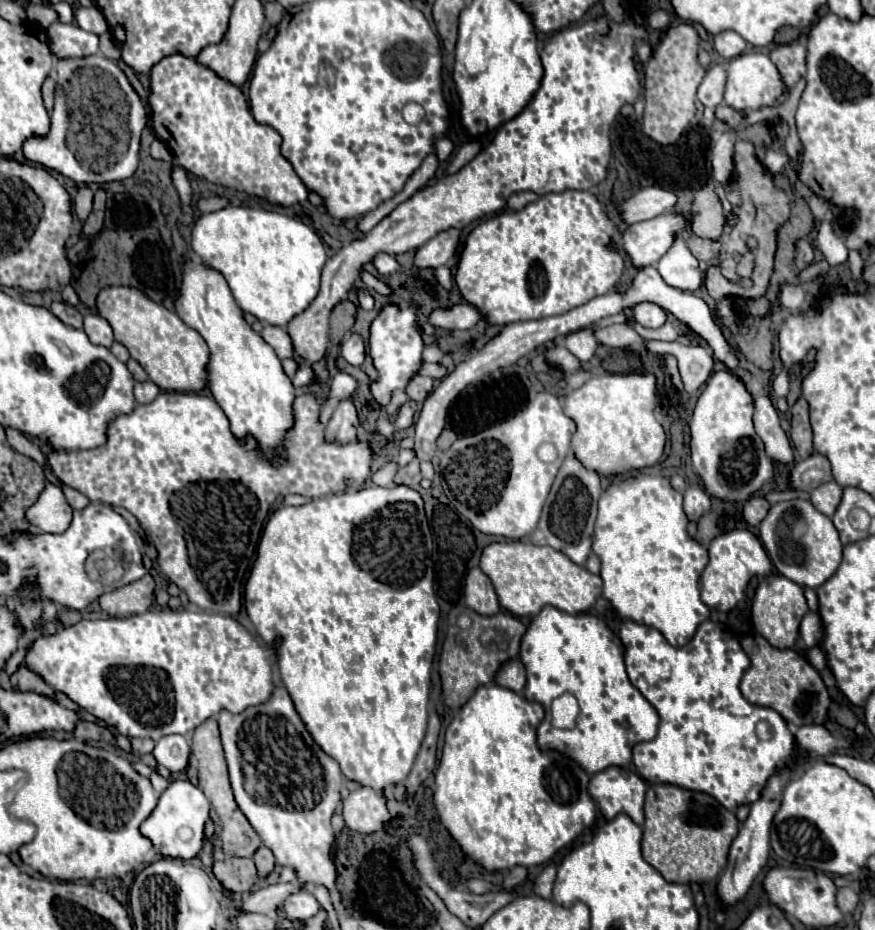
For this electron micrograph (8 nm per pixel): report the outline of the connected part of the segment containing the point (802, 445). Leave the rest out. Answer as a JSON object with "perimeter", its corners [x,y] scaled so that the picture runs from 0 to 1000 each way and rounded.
{"perimeter":[[[913,427],[902,442],[904,442],[904,474],[909,478],[911,489],[915,494],[920,494],[929,487],[927,457],[925,457],[925,435],[918,427]]]}

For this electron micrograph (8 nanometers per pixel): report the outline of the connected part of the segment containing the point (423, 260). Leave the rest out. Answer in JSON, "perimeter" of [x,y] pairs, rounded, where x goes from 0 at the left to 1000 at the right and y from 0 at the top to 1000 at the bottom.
{"perimeter":[[[522,246],[506,248],[495,257],[490,257],[483,266],[479,266],[472,283],[477,289],[499,289],[520,276],[522,263],[525,263],[525,248]]]}

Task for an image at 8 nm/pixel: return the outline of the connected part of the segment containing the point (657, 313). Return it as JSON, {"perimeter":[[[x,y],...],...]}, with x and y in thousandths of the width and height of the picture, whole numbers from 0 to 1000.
{"perimeter":[[[728,326],[726,330],[721,330],[721,334],[726,345],[730,345],[735,352],[751,354],[762,345],[762,337],[749,326]]]}

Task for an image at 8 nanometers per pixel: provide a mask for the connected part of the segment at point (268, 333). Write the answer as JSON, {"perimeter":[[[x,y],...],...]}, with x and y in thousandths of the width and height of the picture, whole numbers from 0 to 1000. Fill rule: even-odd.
{"perimeter":[[[305,347],[303,354],[301,354],[301,358],[298,358],[298,362],[314,375],[314,380],[317,380],[319,386],[328,386],[328,384],[337,382],[335,373],[333,373],[333,362],[328,360],[328,354],[323,354],[323,352],[310,352]]]}

